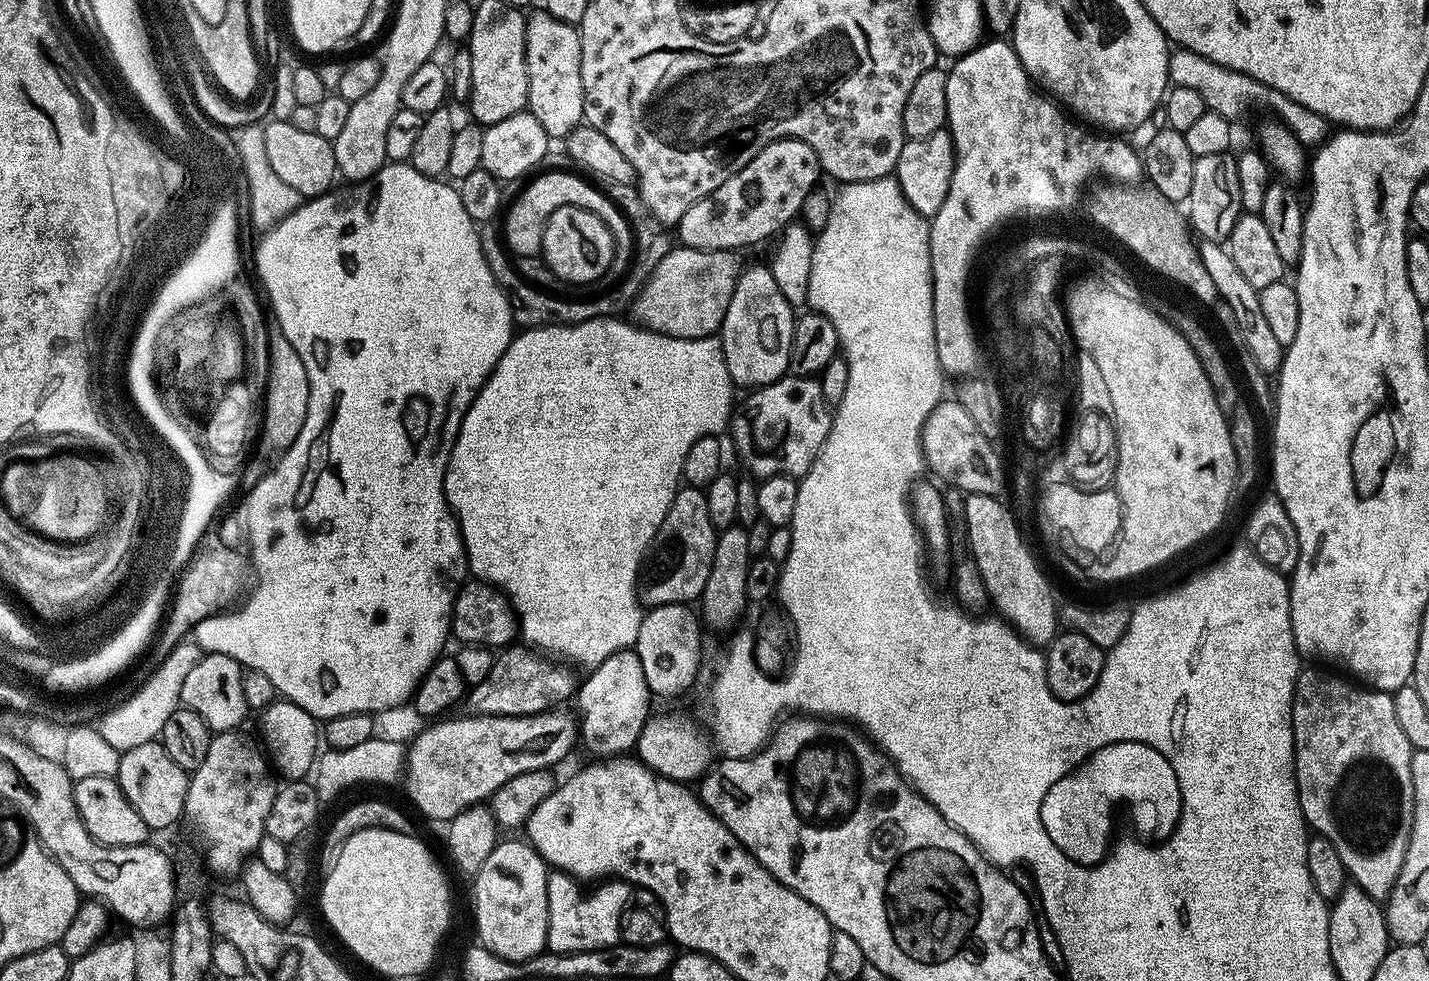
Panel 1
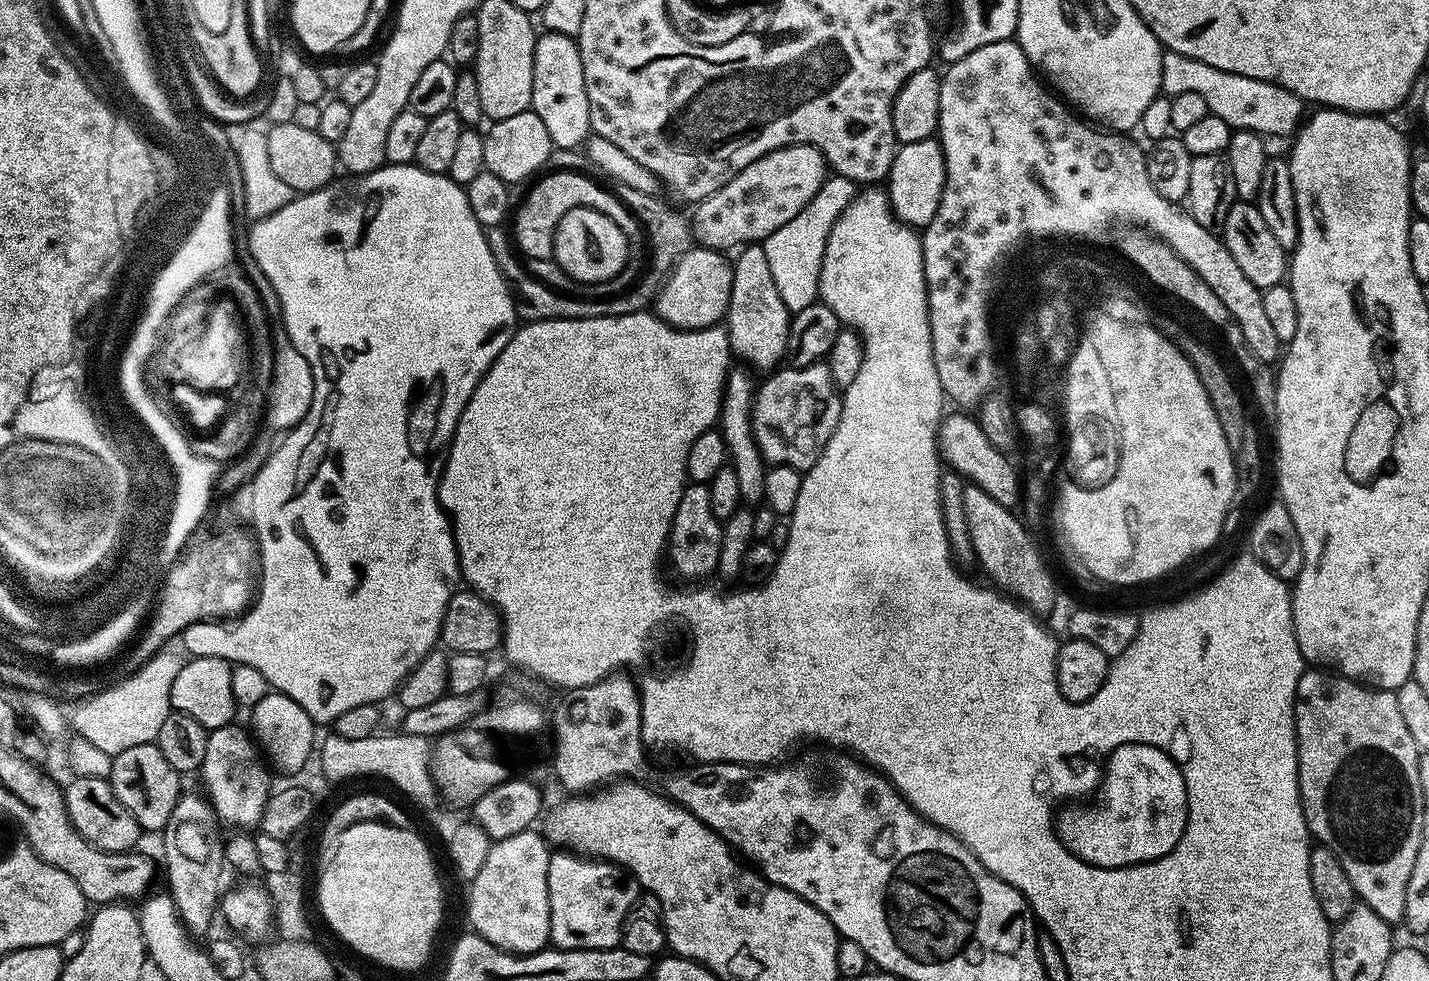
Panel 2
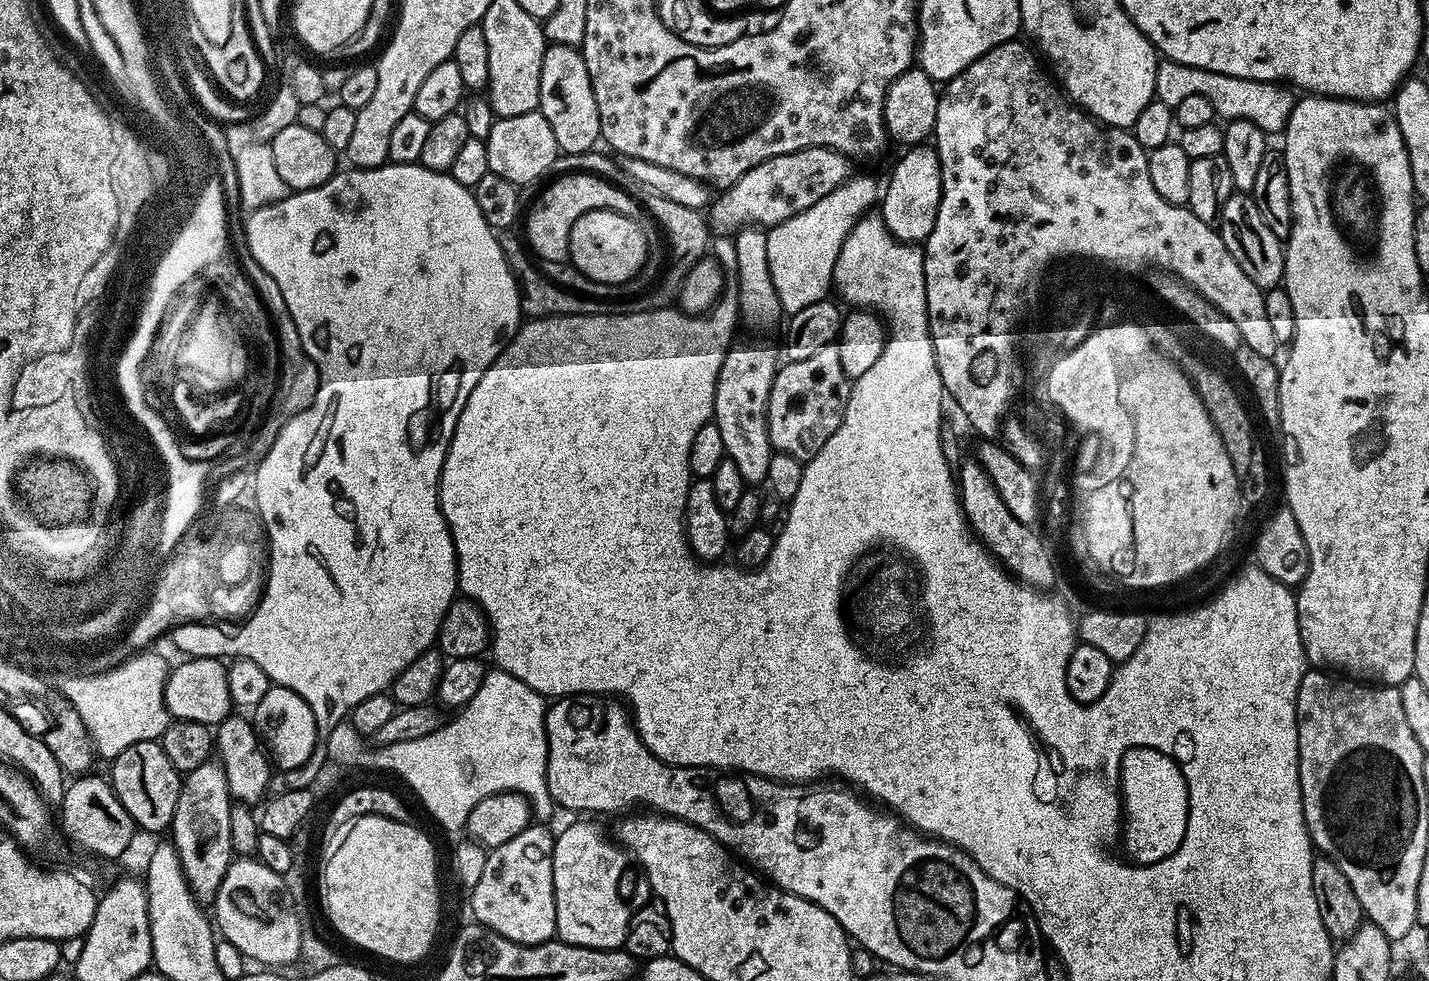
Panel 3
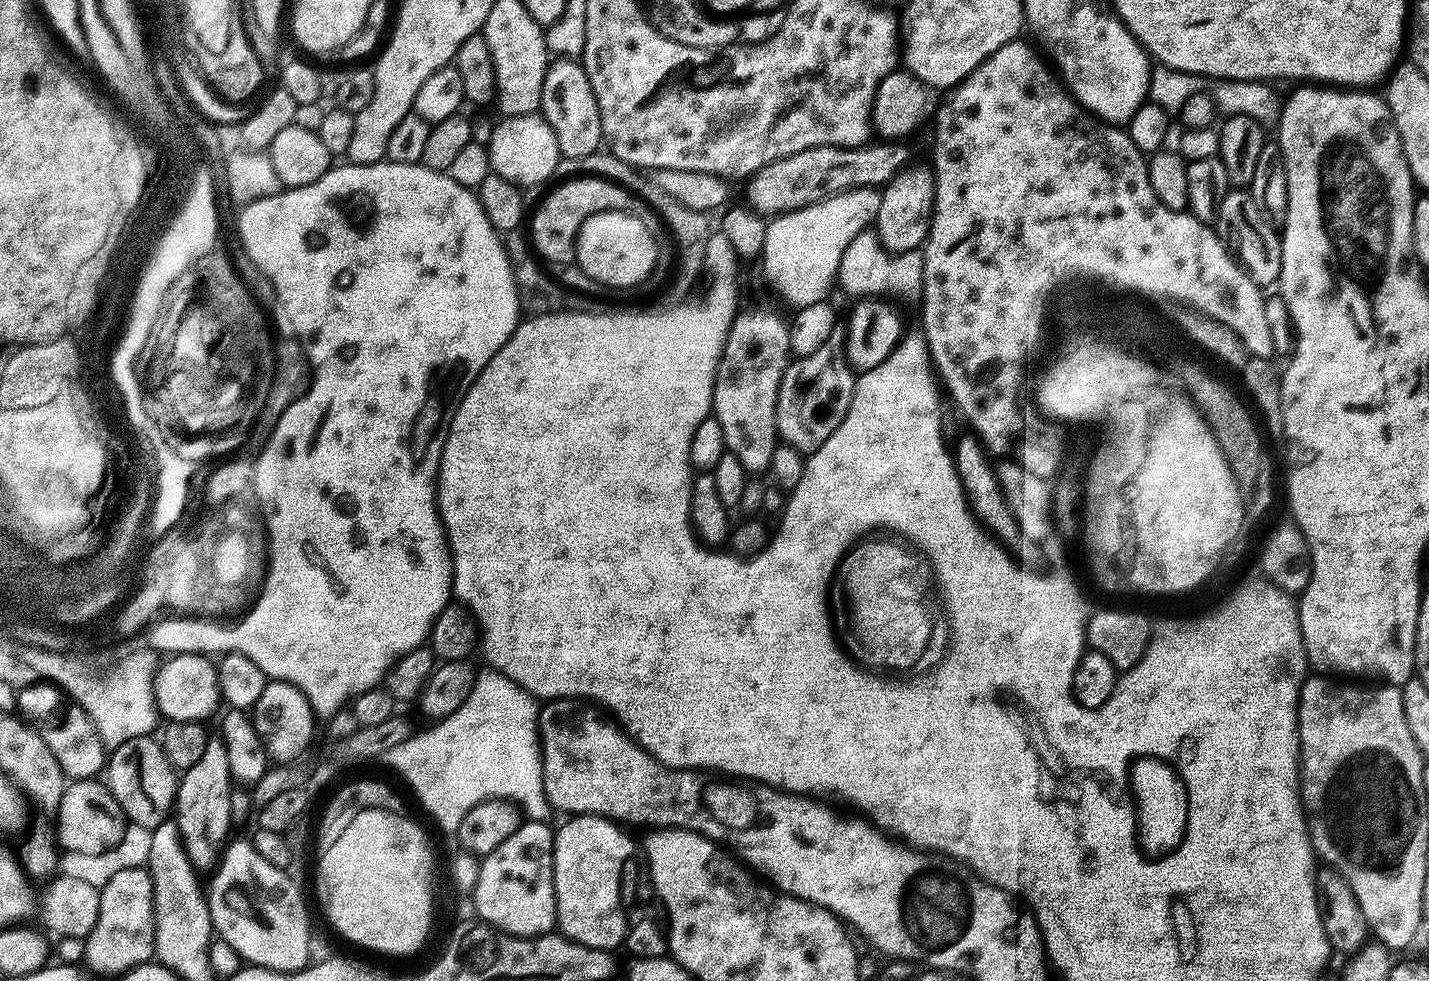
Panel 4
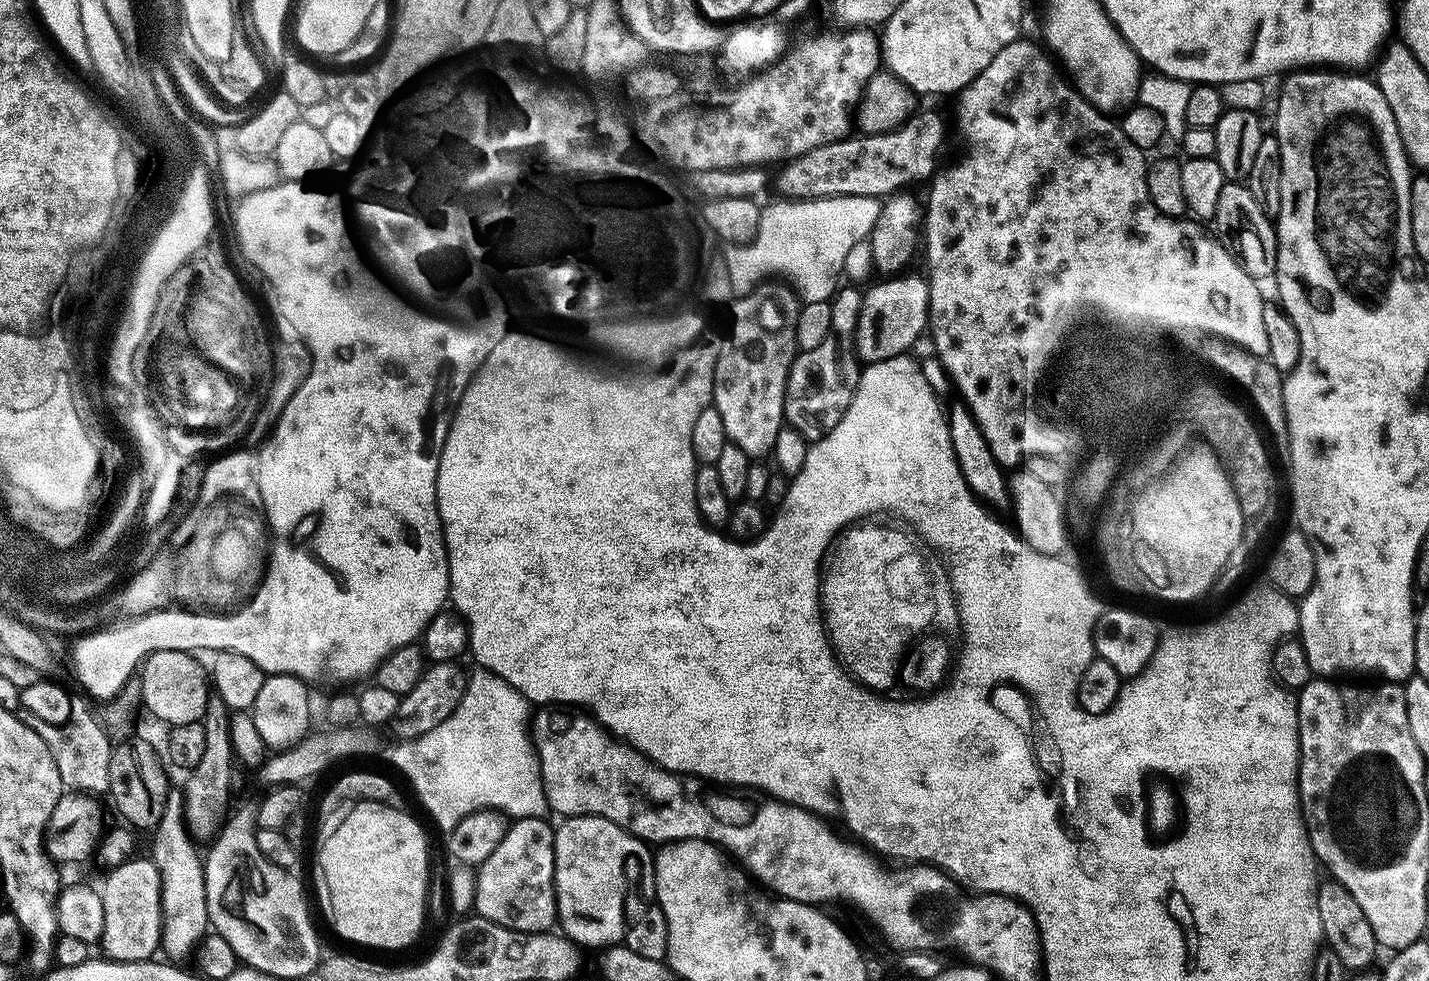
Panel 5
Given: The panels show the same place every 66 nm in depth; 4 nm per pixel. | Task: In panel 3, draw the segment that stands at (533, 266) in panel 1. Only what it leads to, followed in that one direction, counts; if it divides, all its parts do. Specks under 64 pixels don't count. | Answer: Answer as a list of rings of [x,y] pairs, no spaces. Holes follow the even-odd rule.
[[[576,172],[573,176],[558,177],[533,202],[532,209],[529,210],[528,217],[523,217],[522,224],[524,222],[525,233],[523,232],[523,235],[526,237],[526,244],[531,255],[537,261],[545,260],[548,263],[546,266],[543,265],[542,271],[549,280],[559,282],[585,297],[598,298],[605,295],[604,292],[608,290],[607,285],[586,278],[578,269],[573,268],[571,263],[565,262],[568,260],[570,230],[574,226],[574,222],[578,222],[578,218],[582,218],[582,214],[586,214],[590,210],[610,210],[614,214],[622,214],[637,222],[643,221],[646,216],[640,203],[630,194],[626,194],[619,183],[611,184],[610,181],[603,180],[600,176],[591,176],[588,172]]]

